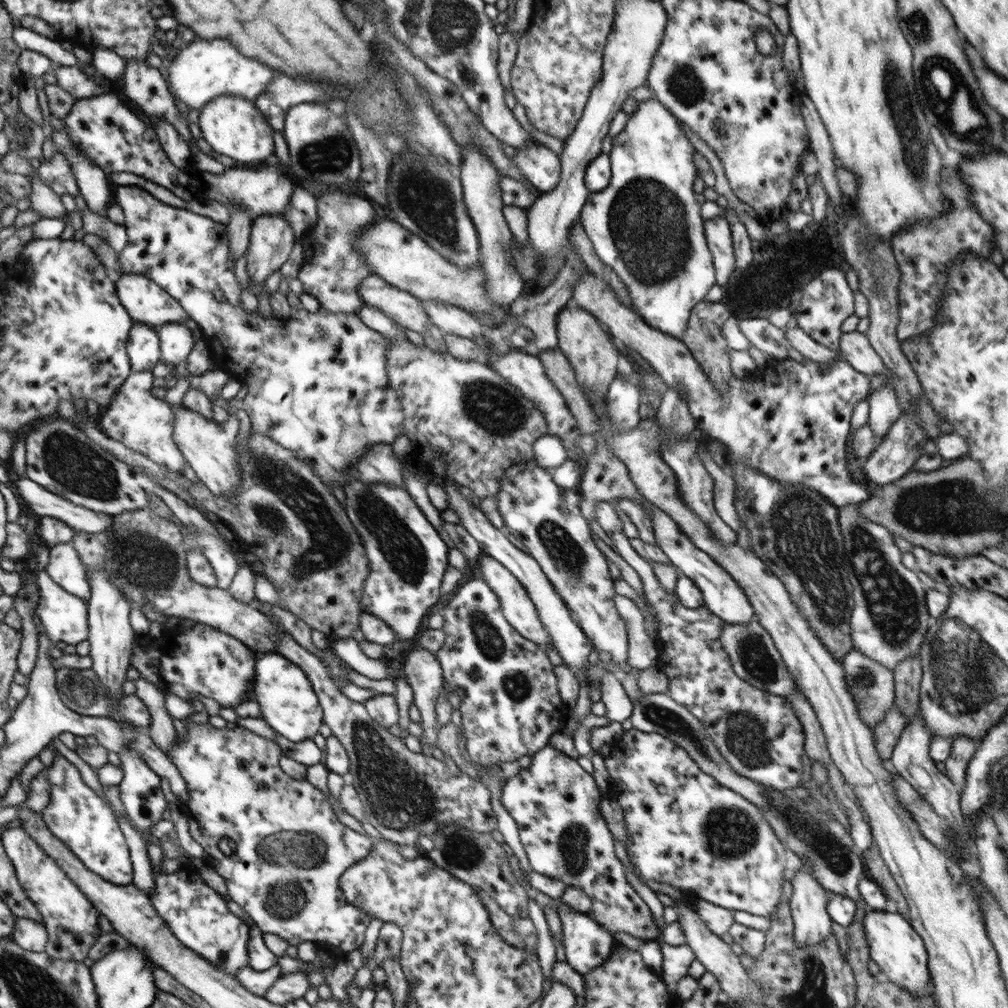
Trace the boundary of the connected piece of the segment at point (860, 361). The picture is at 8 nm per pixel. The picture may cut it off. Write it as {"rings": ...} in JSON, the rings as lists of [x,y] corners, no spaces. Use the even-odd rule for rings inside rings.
{"rings":[[[859,331],[842,333],[839,340],[838,351],[850,363],[850,366],[867,376],[885,374],[890,381],[893,374],[883,364],[880,356],[875,353],[868,337]]]}

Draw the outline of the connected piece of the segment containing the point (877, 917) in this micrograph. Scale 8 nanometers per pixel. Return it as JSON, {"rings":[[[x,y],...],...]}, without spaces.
{"rings":[[[873,910],[862,919],[862,926],[868,944],[869,958],[878,964],[881,976],[915,996],[929,994],[932,987],[927,951],[914,927],[900,913]]]}

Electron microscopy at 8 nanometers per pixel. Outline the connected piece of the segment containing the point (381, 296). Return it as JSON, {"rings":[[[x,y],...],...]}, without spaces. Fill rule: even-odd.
{"rings":[[[376,274],[368,275],[364,278],[357,289],[364,305],[372,306],[380,312],[384,312],[386,316],[389,316],[394,322],[404,328],[412,329],[421,334],[428,326],[433,325],[429,321],[420,299],[388,284],[388,282]]]}

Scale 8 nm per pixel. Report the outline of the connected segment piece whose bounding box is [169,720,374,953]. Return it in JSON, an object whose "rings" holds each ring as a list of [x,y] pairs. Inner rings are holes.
{"rings":[[[184,720],[184,723],[186,739],[183,742],[179,741],[176,734],[176,738],[170,747],[171,753],[169,756],[171,756],[171,761],[176,765],[181,776],[186,781],[189,792],[189,801],[186,802],[186,807],[189,810],[190,816],[200,826],[200,836],[194,834],[193,837],[203,846],[214,869],[224,879],[226,888],[228,889],[227,896],[229,897],[229,901],[235,907],[244,909],[263,935],[267,933],[275,934],[288,941],[292,946],[298,947],[301,943],[312,940],[312,942],[326,942],[326,944],[336,944],[338,942],[338,946],[344,952],[348,953],[350,953],[350,950],[356,951],[357,949],[361,949],[361,945],[365,941],[366,927],[370,924],[372,917],[368,915],[368,912],[364,912],[360,908],[354,908],[354,906],[346,902],[346,898],[344,898],[344,894],[342,894],[342,890],[339,888],[338,880],[345,871],[348,871],[348,868],[354,867],[356,861],[362,860],[371,851],[374,838],[368,834],[360,834],[342,824],[333,811],[331,801],[328,800],[328,797],[321,790],[312,786],[311,782],[296,780],[288,776],[280,768],[279,762],[283,752],[276,741],[261,737],[259,733],[252,732],[251,729],[245,729],[239,725],[235,729],[228,729],[226,727],[215,728],[209,722],[198,724]],[[220,838],[230,838],[236,844],[236,851],[231,855],[222,853],[218,847]]]}

